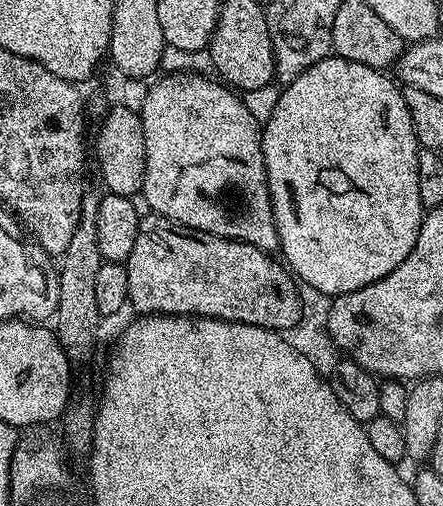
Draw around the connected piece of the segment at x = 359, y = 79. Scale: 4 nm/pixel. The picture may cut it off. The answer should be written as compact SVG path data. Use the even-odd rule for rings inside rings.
M330 56L311 64L311 68L304 70L299 77L291 80L282 90L269 114L269 119L264 119L261 132L261 151L263 164L267 172L267 184L271 196L271 208L275 216L277 229L277 244L280 257L284 265L302 283L306 282L313 290L321 294L336 296L355 292L359 288L367 288L367 284L375 284L375 280L383 280L415 248L415 240L421 231L423 207L419 200L419 147L415 128L411 124L411 112L407 112L405 95L402 87L388 73L371 68L367 64L355 64L346 58Z

